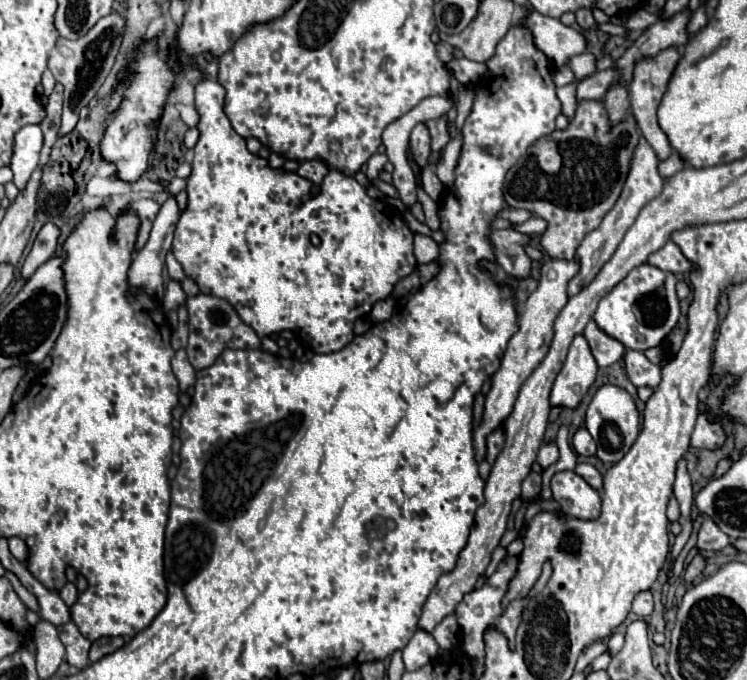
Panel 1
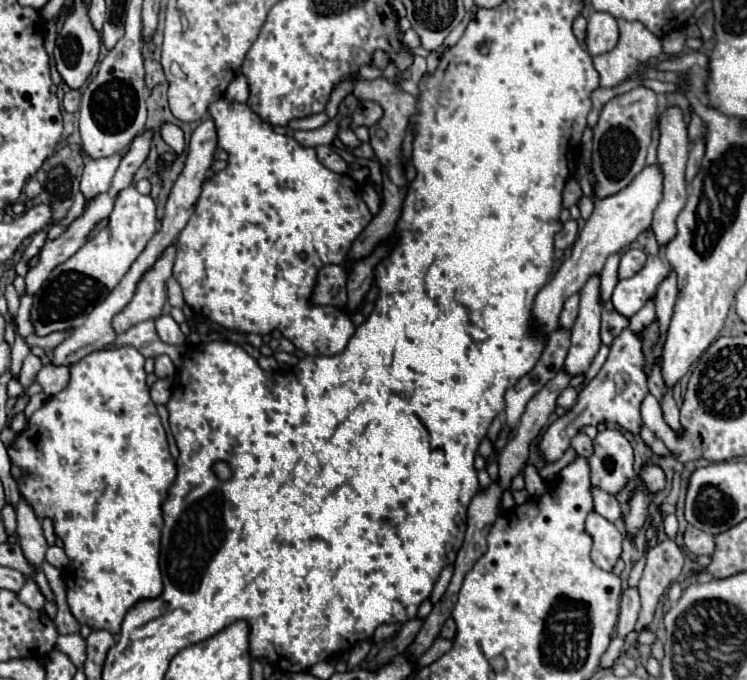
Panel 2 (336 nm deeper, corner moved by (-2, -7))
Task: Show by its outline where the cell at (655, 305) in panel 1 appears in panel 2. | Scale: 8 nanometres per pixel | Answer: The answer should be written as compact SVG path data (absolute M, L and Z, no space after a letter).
M648 255L642 271L638 271L630 279L618 281L612 293L614 309L624 317L632 317L634 313L638 313L644 307L644 303L656 295L658 285L668 275L668 271L670 269L662 257Z

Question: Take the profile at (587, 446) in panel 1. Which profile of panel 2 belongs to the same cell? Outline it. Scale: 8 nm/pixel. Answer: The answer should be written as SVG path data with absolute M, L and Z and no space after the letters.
M578 433L574 439L572 439L572 449L582 455L582 457L590 457L592 455L592 439L586 435L586 433Z

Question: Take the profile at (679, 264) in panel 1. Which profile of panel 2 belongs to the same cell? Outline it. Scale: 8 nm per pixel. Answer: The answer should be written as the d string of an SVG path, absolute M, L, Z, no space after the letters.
M626 249L622 253L620 259L620 267L618 267L618 279L628 279L632 275L636 275L646 263L646 253L638 251L638 249Z

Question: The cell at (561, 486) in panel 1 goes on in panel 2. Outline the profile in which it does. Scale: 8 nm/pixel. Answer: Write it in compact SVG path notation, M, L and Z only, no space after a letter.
M592 511L586 519L586 531L592 537L592 561L604 571L612 571L622 553L622 533L614 523Z

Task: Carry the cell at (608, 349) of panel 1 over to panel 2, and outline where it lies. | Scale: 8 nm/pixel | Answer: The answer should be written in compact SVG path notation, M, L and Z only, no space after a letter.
M612 301L604 303L604 311L602 311L602 343L610 345L620 333L622 329L628 325L628 319L624 315L620 315L618 311L614 311Z

